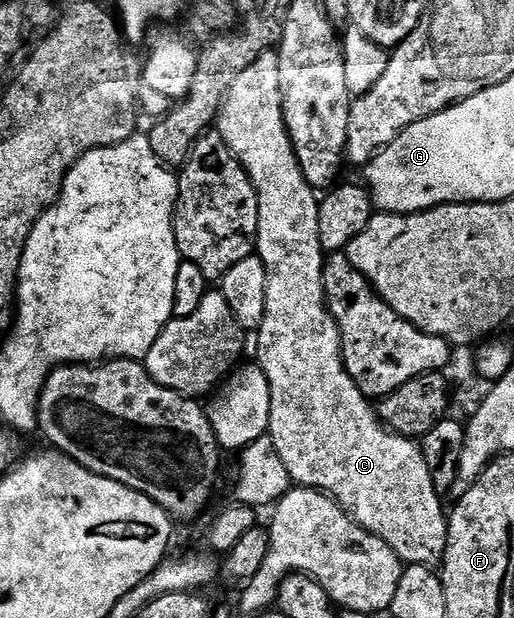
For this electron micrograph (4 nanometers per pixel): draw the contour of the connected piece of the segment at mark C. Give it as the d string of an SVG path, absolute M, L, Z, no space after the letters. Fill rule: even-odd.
M276 52L261 53L259 59L255 59L255 63L251 63L251 67L247 67L243 71L243 75L239 75L239 79L235 79L235 83L231 83L231 91L225 97L221 114L217 117L215 129L227 143L227 147L231 147L235 159L239 159L239 163L247 171L259 199L259 231L257 232L255 253L256 256L260 257L267 271L267 307L263 315L263 323L255 333L255 337L257 337L255 361L267 375L267 383L271 387L271 419L269 420L267 436L274 441L279 458L283 459L283 464L287 467L293 483L307 489L320 489L321 492L328 493L334 501L345 508L346 513L353 518L355 524L361 525L369 533L374 533L379 539L383 539L383 543L387 543L387 547L391 547L391 551L395 551L395 555L405 565L436 566L445 555L449 518L447 509L441 506L442 494L437 492L435 483L431 479L431 471L427 471L427 463L425 457L421 454L420 444L412 437L404 437L393 432L392 429L388 429L381 422L374 402L366 397L365 392L354 383L351 375L345 370L345 360L341 354L341 332L337 326L337 320L331 315L329 303L325 299L325 258L327 254L322 249L319 239L319 207L321 203L318 194L307 183L307 179L299 167L299 159L293 150L293 140L289 134L289 128L285 122L285 112L283 111L283 91L279 81L279 59Z

